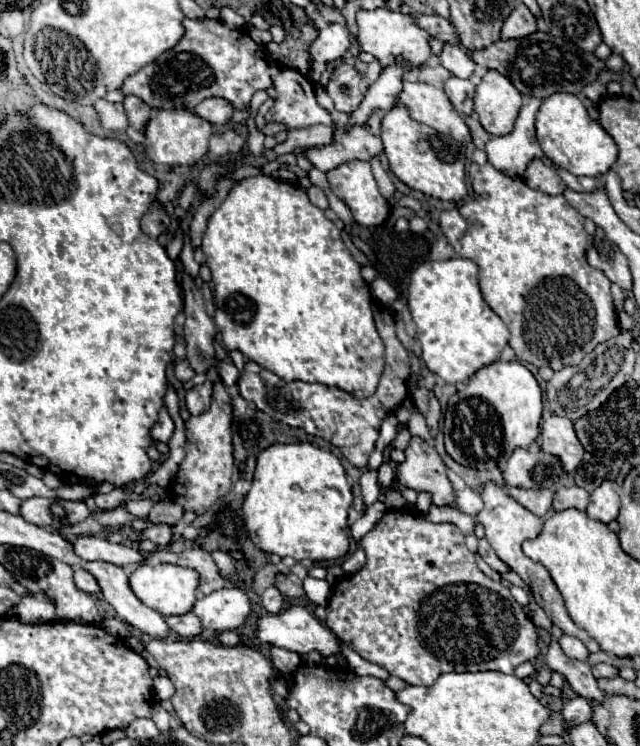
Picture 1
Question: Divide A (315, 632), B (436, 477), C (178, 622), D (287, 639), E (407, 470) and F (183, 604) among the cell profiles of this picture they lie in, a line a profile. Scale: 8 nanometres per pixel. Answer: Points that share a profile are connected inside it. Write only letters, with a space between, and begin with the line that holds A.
A D
B E
C
F

